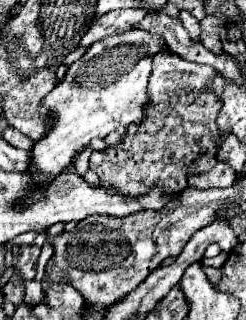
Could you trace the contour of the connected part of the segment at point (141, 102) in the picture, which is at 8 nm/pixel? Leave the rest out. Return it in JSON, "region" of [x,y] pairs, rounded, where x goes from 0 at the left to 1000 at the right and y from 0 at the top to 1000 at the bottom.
{"region":[[[533,94],[386,131],[289,200],[272,238],[175,313],[175,325],[215,344],[215,394],[199,419],[134,456],[126,538],[191,544],[191,563],[215,563],[378,431],[435,431],[476,400],[565,388],[589,369],[589,325],[606,325],[598,256],[622,219],[622,175],[671,150],[687,144],[663,113]]]}

